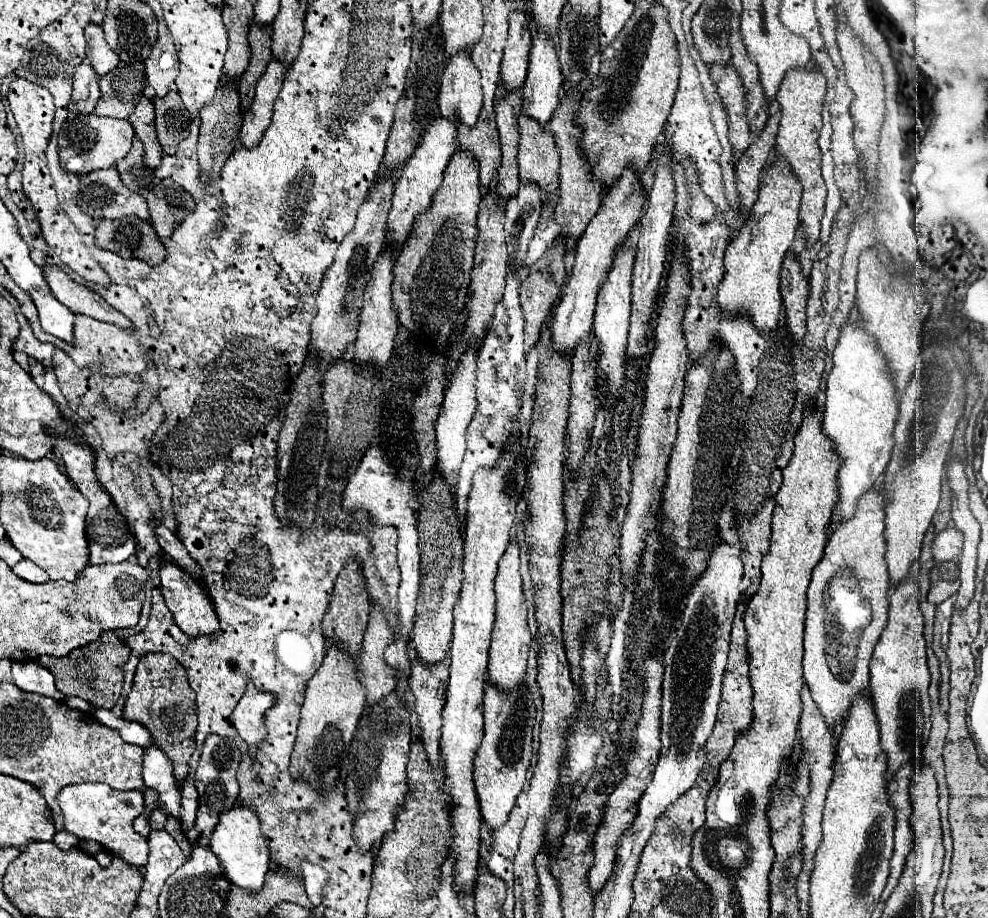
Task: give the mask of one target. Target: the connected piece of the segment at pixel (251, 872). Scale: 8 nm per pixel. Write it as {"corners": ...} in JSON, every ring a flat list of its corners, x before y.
{"corners":[[237,806,231,808,227,814,223,814,211,836,211,850,219,858,221,874,227,878,229,884,243,888,249,894,259,894,259,890,263,888,265,874,269,872,269,850,261,836,261,828,255,812]]}

